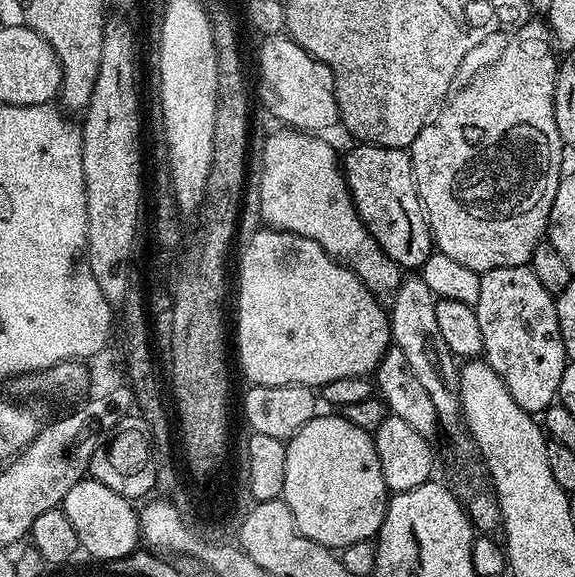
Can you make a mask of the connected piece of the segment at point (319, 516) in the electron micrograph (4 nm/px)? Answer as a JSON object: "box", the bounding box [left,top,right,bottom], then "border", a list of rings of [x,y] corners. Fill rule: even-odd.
{"box":[282,415,389,551],"border":[[[342,415],[336,417],[319,417],[312,416],[309,423],[305,423],[305,427],[301,427],[301,431],[297,431],[297,435],[286,442],[287,458],[285,459],[285,487],[283,488],[282,500],[286,501],[289,511],[293,511],[293,519],[297,523],[297,527],[308,537],[317,543],[321,543],[327,549],[332,551],[342,551],[349,543],[361,543],[362,541],[372,540],[378,534],[381,523],[385,519],[385,511],[389,500],[389,490],[385,479],[381,475],[381,463],[377,459],[377,451],[372,434],[366,429],[357,427],[353,423],[349,423],[349,419]]]}

